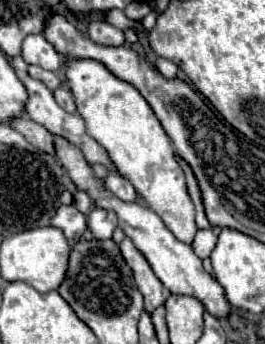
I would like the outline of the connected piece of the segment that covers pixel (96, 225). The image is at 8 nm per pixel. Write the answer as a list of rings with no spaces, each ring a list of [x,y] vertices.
[[[94,208],[88,214],[88,228],[92,230],[92,234],[94,234],[96,240],[108,240],[108,238],[112,238],[112,232],[114,232],[116,224],[118,224],[118,218],[110,210]]]

